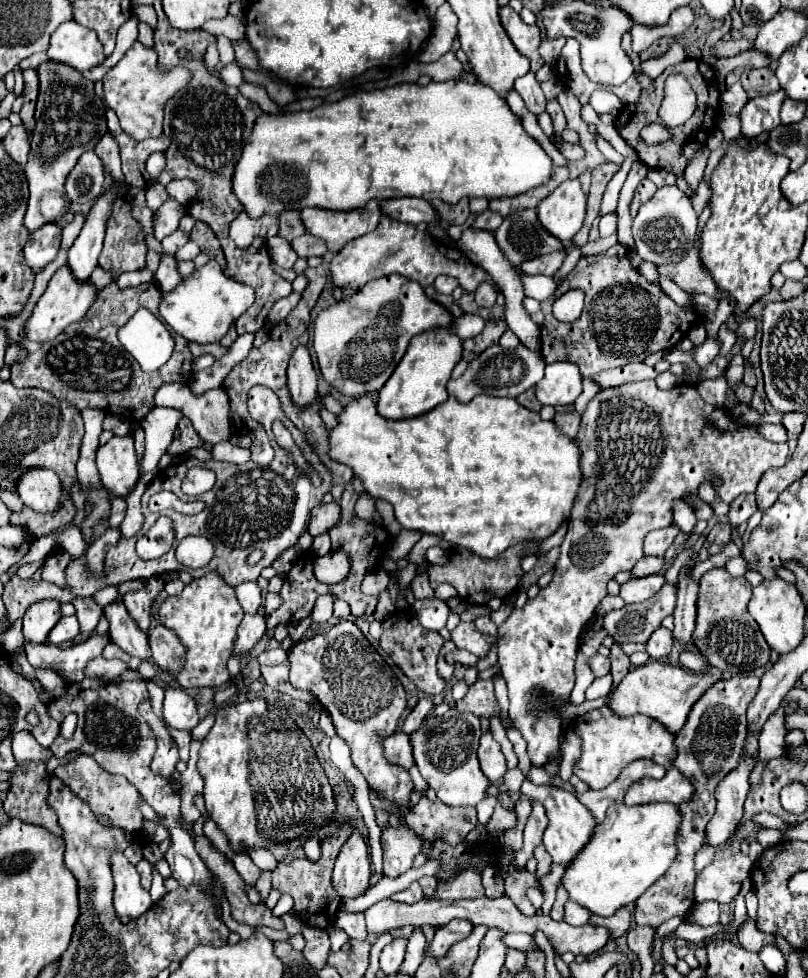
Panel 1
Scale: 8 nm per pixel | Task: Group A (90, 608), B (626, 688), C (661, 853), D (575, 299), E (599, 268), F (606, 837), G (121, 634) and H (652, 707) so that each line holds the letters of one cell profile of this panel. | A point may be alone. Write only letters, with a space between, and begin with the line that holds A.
A
B H
C F
D
E
G

